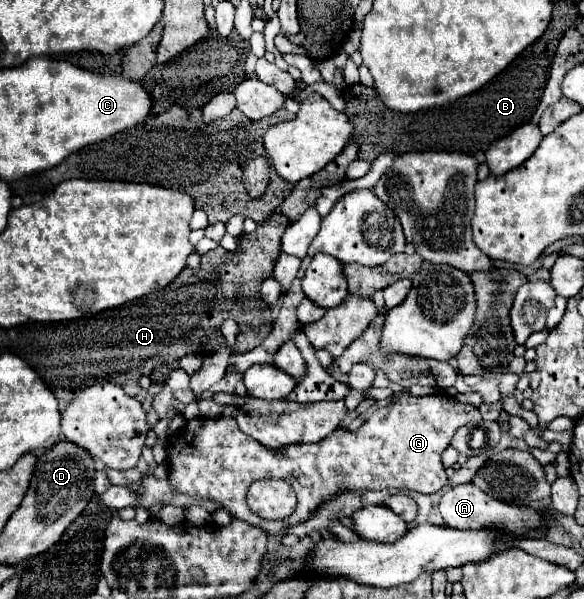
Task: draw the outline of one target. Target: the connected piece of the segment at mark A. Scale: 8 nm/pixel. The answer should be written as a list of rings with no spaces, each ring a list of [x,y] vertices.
[[[472,483],[448,489],[440,501],[440,513],[442,513],[444,525],[450,529],[502,527],[506,531],[518,531],[518,533],[524,533],[526,529],[534,529],[540,521],[540,515],[542,515],[540,511],[534,511],[530,507],[516,507],[516,505],[502,503],[498,499],[492,499],[490,495],[486,495],[482,489],[474,487]]]

